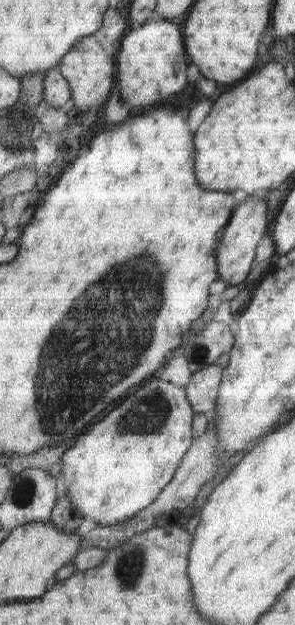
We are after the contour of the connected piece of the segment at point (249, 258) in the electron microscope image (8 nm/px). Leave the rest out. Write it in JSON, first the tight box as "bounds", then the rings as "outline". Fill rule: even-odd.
{"bounds":[217,195,273,285],"outline":[[[249,195],[237,207],[219,247],[217,257],[219,259],[220,278],[225,280],[227,285],[243,284],[249,278],[249,274],[253,272],[253,268],[257,264],[257,252],[261,242],[273,230],[273,222],[269,219],[269,204],[267,204],[267,200],[261,200],[261,198],[263,198],[261,195]]]}

